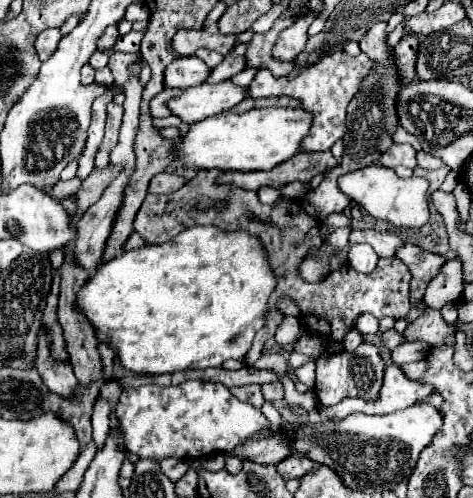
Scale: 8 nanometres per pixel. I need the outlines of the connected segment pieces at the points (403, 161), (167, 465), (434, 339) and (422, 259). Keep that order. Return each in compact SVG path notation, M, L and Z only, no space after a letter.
M393 145L389 151L385 151L385 155L381 155L379 163L385 167L397 167L397 165L405 165L415 169L417 167L417 159L415 159L417 151L411 145Z
M163 459L161 461L161 471L171 481L179 481L187 469L189 469L189 463L187 461L181 461L181 459Z
M427 309L425 315L415 319L403 335L407 337L407 341L421 339L421 341L427 341L431 345L437 345L437 343L445 343L447 337L453 336L454 328L443 321L441 311Z
M405 243L399 251L397 257L409 267L413 279L411 279L411 301L419 303L423 301L423 293L429 285L429 281L437 275L437 271L443 267L447 261L443 255L423 251L421 247L413 243Z

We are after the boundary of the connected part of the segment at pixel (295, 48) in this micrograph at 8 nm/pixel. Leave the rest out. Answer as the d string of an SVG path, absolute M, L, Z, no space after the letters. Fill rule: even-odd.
M307 13L307 15L299 17L291 27L283 29L273 47L273 59L281 59L281 61L295 59L305 49L307 29L313 23L313 19L315 19L315 15Z

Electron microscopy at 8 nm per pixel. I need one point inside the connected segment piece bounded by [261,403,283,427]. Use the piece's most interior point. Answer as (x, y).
(269, 411)

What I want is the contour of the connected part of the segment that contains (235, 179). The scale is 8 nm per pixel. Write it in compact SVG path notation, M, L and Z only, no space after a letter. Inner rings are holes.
M299 151L291 159L283 161L281 165L269 169L269 171L229 171L229 175L221 175L217 183L233 183L241 189L253 189L257 191L263 185L281 187L291 181L309 183L315 175L325 173L337 165L337 159L331 155L331 151L311 153L311 151Z

